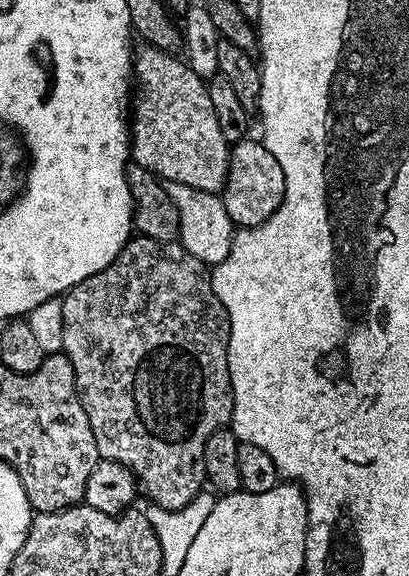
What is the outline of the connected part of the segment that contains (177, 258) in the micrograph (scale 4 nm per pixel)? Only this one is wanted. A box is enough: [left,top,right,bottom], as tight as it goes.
[61,237,233,511]

